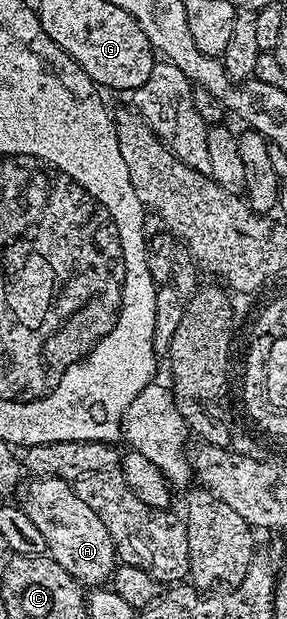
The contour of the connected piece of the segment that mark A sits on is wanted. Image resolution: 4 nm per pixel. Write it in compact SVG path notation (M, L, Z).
M43 476L30 479L28 482L30 484L25 488L25 497L19 500L19 507L27 514L27 518L31 518L31 522L35 522L35 526L39 526L48 555L52 556L55 562L59 562L59 566L63 566L67 574L76 578L78 584L104 585L112 577L119 561L111 534L107 534L107 526L103 526L103 518L99 518L99 514L95 514L95 510L91 510L87 502L79 499L79 494L75 494L72 483L68 480L61 480L57 476Z

